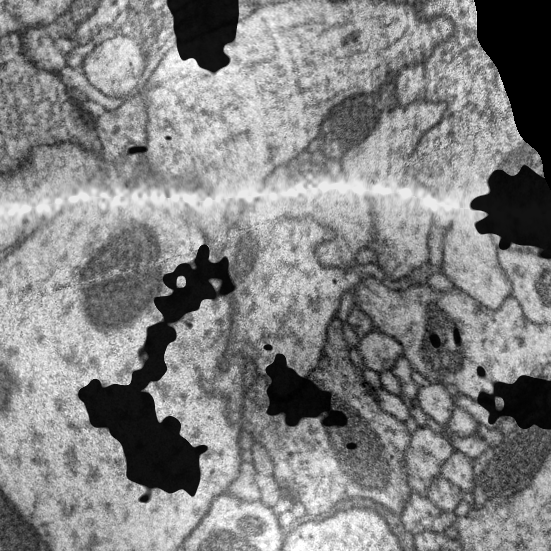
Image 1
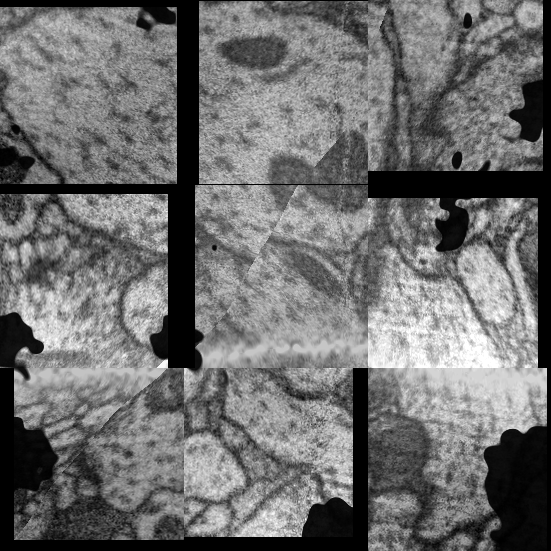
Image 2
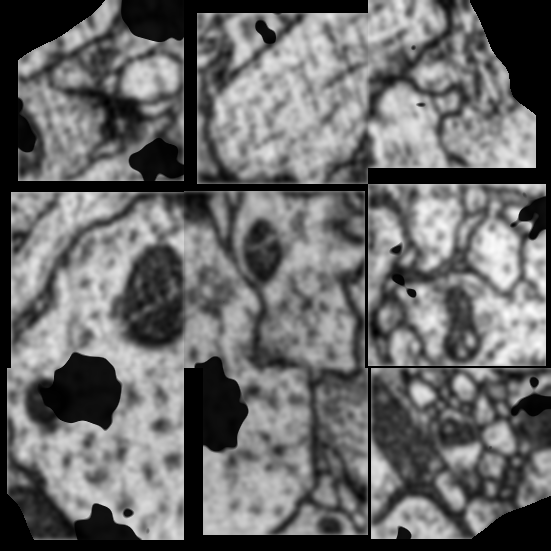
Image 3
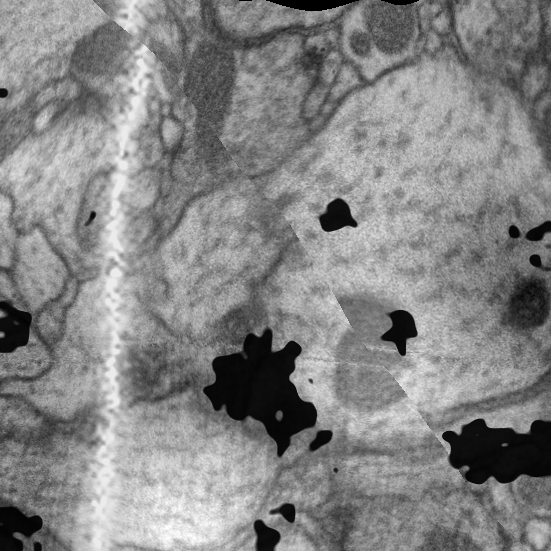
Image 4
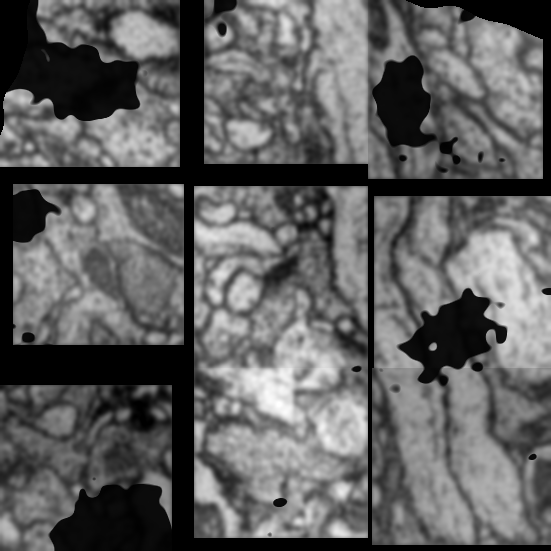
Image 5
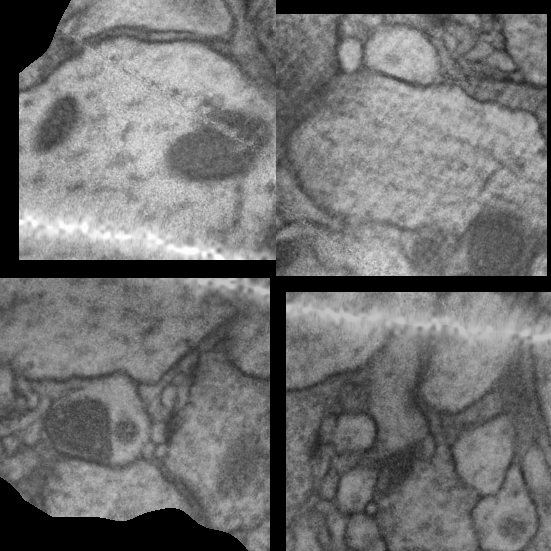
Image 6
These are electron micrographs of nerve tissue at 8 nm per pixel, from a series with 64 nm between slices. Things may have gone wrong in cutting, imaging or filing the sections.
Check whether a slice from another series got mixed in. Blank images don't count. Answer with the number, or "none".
5

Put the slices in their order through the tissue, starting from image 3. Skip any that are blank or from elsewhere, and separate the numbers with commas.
3, 4, 1, 2, 6

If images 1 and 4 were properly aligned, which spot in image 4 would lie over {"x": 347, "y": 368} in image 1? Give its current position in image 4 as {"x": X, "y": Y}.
{"x": 181, "y": 178}

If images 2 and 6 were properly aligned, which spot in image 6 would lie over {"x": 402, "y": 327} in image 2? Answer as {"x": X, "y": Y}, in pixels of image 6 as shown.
{"x": 374, "y": 166}

